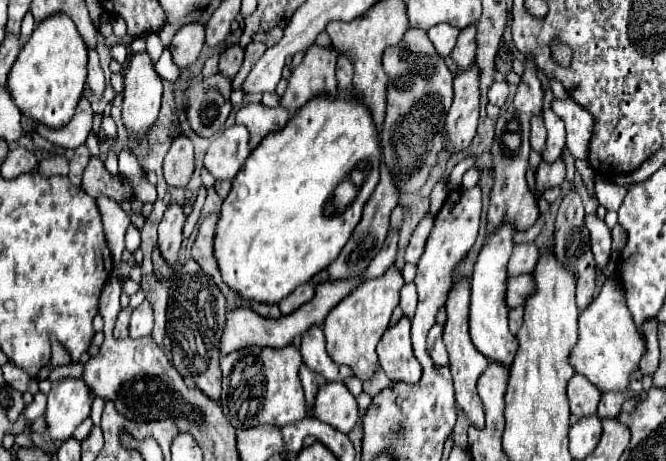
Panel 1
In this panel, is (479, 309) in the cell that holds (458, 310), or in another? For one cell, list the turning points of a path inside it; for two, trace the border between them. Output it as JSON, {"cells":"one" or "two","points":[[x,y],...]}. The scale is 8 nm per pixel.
{"cells":"two","points":[[469,280],[471,291],[469,308],[470,337],[476,349],[481,351],[489,359],[489,362]]}

